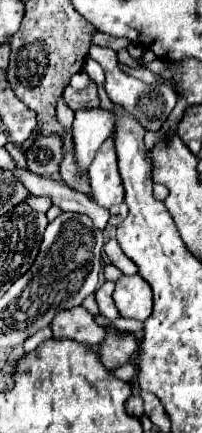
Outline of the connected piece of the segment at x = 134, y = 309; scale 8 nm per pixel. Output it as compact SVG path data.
M121 276L115 282L113 300L123 318L147 320L153 310L151 286L139 276Z

